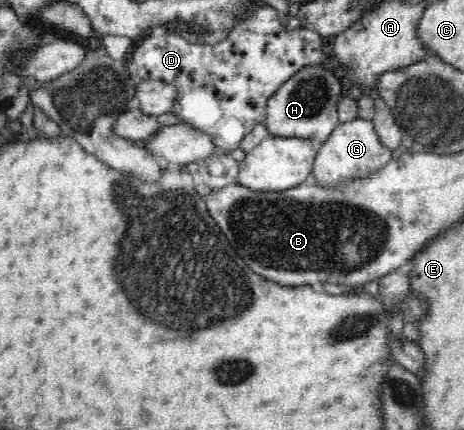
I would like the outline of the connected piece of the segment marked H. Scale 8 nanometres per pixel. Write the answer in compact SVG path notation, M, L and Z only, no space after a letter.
M321 67L303 68L288 79L266 107L266 119L270 137L309 139L315 145L324 142L339 123L337 103L342 99L340 78Z

